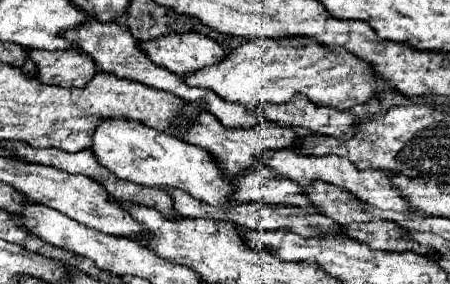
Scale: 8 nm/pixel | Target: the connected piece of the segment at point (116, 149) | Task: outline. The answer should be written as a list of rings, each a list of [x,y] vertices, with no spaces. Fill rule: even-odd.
[[[106,118],[98,120],[98,126],[92,134],[92,152],[98,156],[104,168],[114,176],[142,184],[142,186],[172,186],[188,192],[190,196],[208,202],[212,206],[222,206],[230,202],[230,184],[228,178],[214,168],[214,160],[198,146],[154,130],[142,122],[126,118]]]

